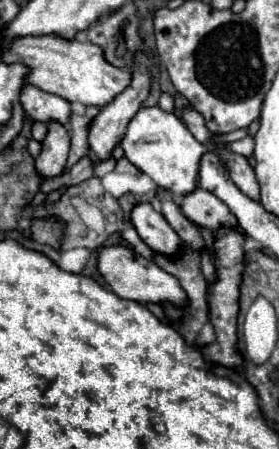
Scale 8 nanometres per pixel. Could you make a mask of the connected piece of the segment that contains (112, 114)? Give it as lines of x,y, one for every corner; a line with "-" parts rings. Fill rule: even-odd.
133,67
131,85
109,105
101,107
89,131
89,153
93,155
93,161
107,161
113,155
113,149
119,145
127,131
127,123
135,117
141,103
149,95
149,87
151,73
139,73

